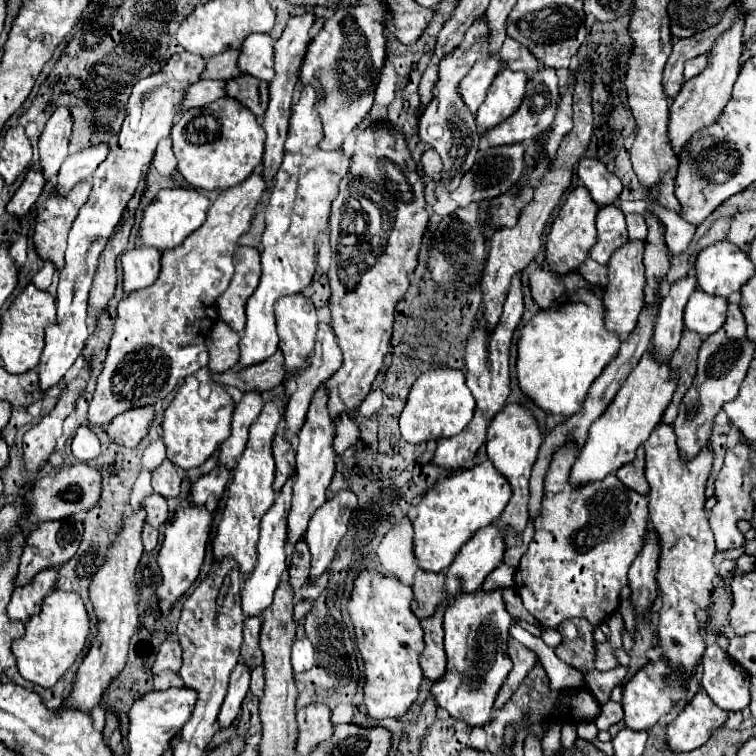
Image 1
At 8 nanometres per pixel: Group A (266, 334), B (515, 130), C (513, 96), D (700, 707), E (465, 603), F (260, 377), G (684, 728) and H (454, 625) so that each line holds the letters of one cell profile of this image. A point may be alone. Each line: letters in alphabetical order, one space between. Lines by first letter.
A
B
C
D G
E H
F

